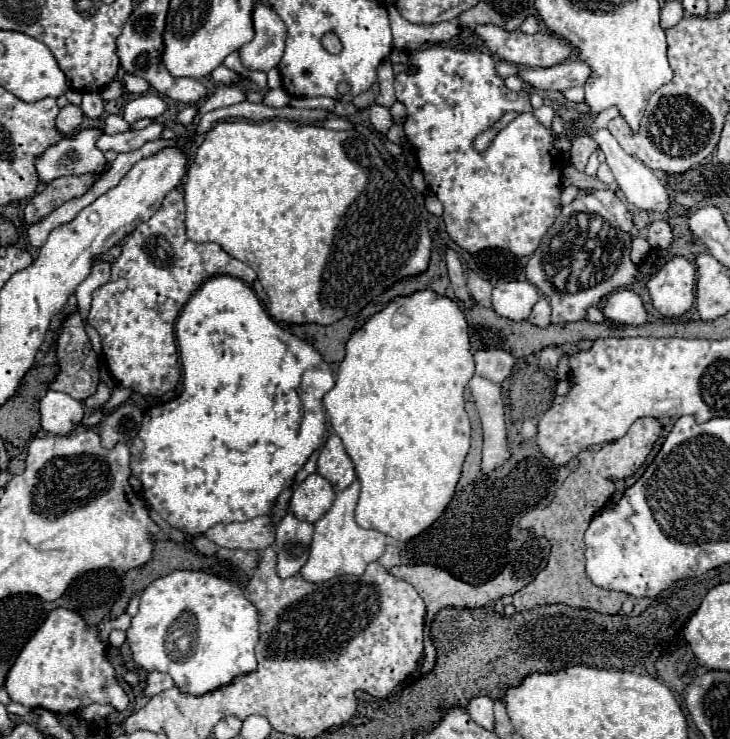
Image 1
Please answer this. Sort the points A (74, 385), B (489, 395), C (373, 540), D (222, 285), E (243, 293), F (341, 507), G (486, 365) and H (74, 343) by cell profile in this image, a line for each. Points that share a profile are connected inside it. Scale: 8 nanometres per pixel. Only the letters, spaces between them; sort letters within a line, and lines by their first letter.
A H
B
C F
D E
G

